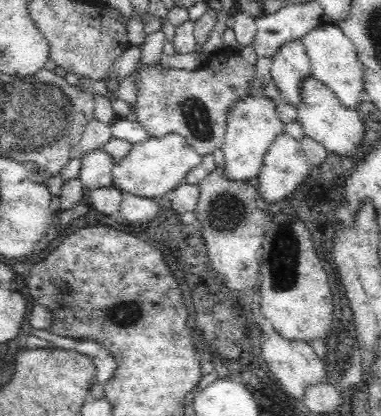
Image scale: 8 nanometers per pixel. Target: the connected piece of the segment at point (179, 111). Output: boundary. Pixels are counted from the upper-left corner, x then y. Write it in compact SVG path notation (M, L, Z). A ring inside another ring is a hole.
M224 49L209 55L206 61L194 70L169 68L157 61L143 67L139 60L134 71L128 76L135 80L137 91L132 112L147 132L147 137L160 138L167 134L179 134L199 156L203 156L223 146L228 111L237 101L248 96L250 80L255 78L255 66L245 61L237 51Z

